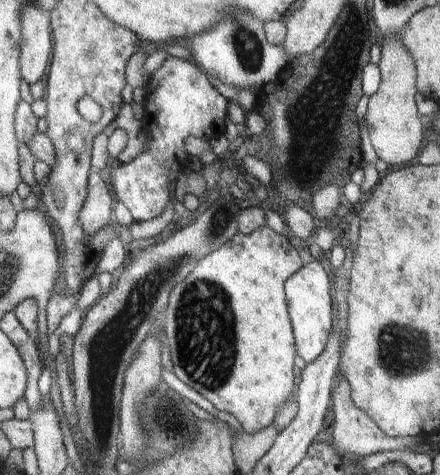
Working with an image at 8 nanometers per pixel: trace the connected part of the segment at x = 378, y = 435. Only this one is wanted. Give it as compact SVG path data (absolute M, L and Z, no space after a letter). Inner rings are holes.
M336 374L336 387L329 393L332 399L332 416L334 416L332 436L332 447L338 456L342 454L369 455L383 450L409 449L415 444L424 442L423 436L418 437L389 437L386 436L377 426L368 418L364 412L353 404L349 393L349 384L342 375Z

